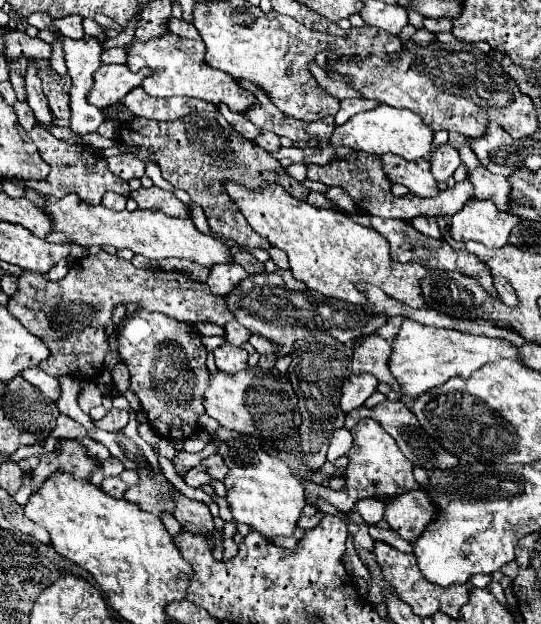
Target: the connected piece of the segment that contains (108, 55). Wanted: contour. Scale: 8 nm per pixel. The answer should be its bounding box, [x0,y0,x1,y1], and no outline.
[102,48,128,64]

